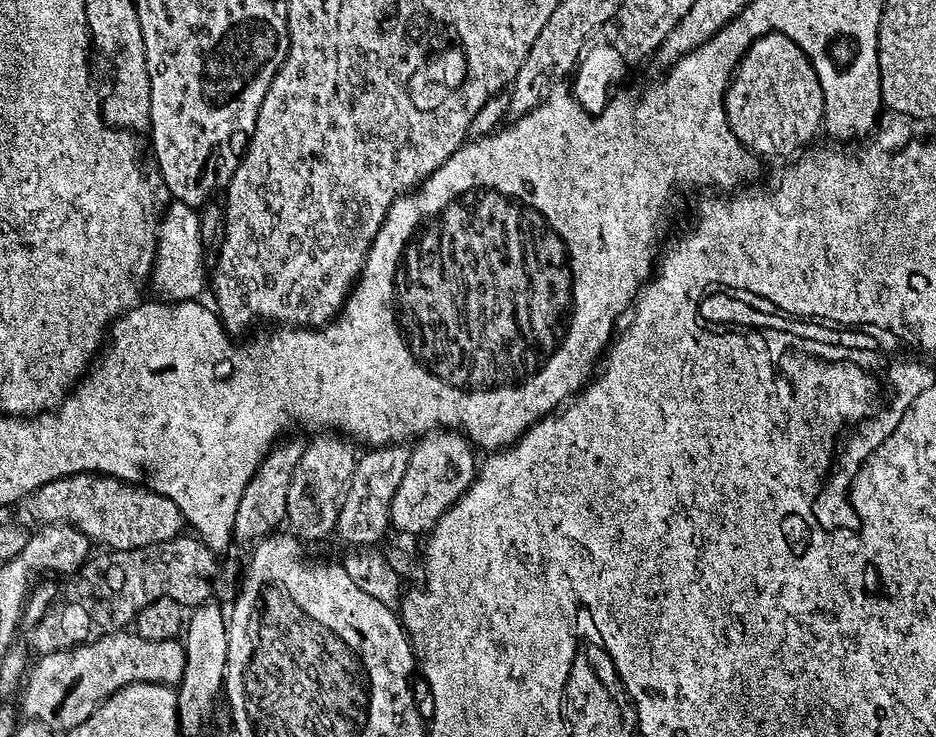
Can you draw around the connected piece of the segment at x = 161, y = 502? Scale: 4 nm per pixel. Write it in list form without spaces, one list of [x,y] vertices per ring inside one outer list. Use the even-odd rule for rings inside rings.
[[[80,472],[62,479],[51,480],[36,488],[27,501],[28,512],[37,525],[65,522],[73,524],[79,533],[93,543],[110,546],[111,551],[137,551],[170,541],[181,535],[186,526],[184,515],[176,503],[155,490],[120,481],[113,476]]]

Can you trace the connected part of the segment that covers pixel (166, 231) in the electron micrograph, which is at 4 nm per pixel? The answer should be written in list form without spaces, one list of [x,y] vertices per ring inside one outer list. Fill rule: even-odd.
[[[171,201],[169,208],[163,218],[159,221],[157,233],[157,246],[156,246],[156,262],[153,264],[153,271],[151,281],[154,282],[155,288],[163,295],[161,296],[165,301],[176,303],[184,300],[199,299],[206,286],[206,270],[204,274],[204,266],[202,264],[202,256],[204,250],[204,239],[201,234],[199,213],[180,201]]]

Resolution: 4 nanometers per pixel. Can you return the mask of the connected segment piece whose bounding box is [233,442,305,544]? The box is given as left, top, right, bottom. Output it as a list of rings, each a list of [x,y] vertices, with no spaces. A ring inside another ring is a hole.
[[[296,442],[280,447],[273,447],[265,456],[263,463],[257,468],[257,473],[244,488],[233,528],[233,537],[237,543],[240,541],[250,544],[267,537],[274,529],[277,529],[274,527],[279,523],[282,524],[287,517],[289,490],[305,459],[305,447]]]

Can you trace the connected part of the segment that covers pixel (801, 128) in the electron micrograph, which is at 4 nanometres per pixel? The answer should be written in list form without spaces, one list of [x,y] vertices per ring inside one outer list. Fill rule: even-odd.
[[[769,32],[753,40],[737,64],[732,83],[724,95],[724,109],[731,132],[738,138],[740,144],[755,155],[762,158],[763,156],[782,158],[796,151],[799,153],[802,150],[800,148],[806,145],[816,132],[819,133],[823,123],[824,95],[821,94],[814,64],[808,57],[809,55],[795,44],[787,33]]]

